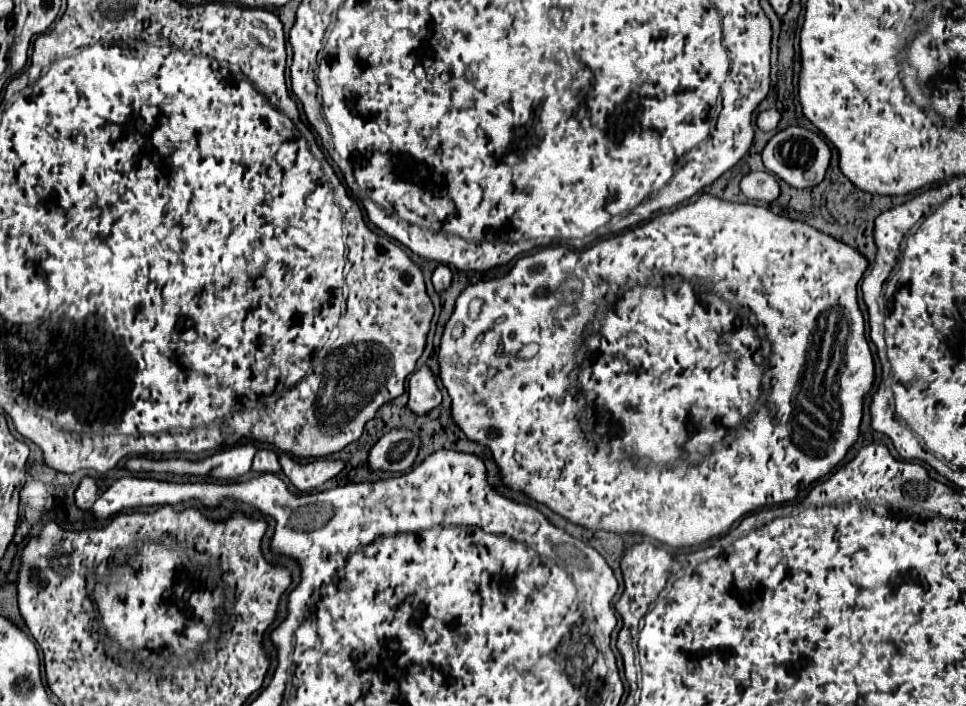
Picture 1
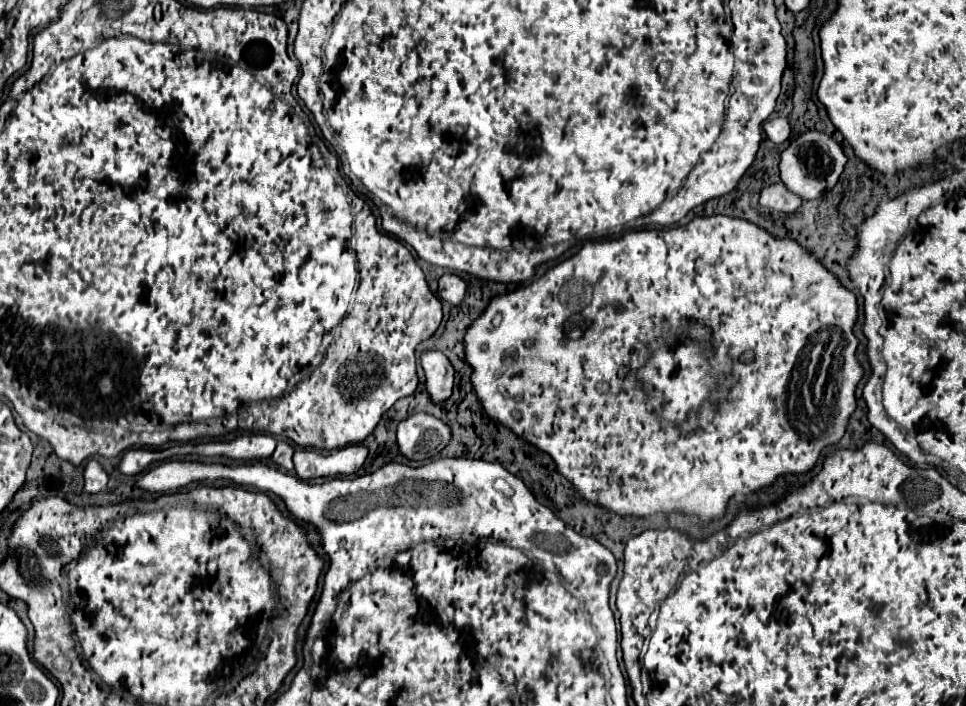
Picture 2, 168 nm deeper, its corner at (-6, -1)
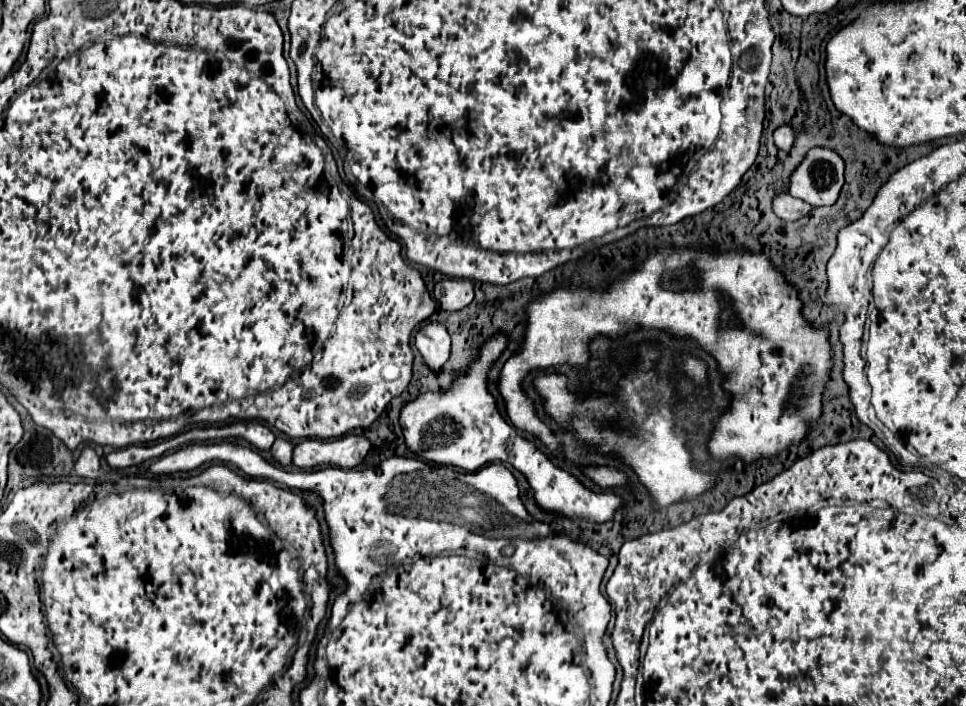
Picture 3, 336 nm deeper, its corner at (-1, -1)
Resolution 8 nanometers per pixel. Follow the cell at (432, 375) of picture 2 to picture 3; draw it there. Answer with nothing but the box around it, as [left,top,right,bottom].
[415,323,451,375]

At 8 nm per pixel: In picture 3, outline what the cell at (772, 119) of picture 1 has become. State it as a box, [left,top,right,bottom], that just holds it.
[773,125,795,151]

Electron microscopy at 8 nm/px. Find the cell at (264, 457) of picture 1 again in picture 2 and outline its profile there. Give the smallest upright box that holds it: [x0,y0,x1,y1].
[272,441,294,471]

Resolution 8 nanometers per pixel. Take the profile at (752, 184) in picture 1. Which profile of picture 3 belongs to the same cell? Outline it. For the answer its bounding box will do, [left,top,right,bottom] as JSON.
[773,193,811,221]

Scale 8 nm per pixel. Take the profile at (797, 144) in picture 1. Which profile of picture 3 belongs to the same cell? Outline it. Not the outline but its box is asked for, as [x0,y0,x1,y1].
[789,147,845,207]

